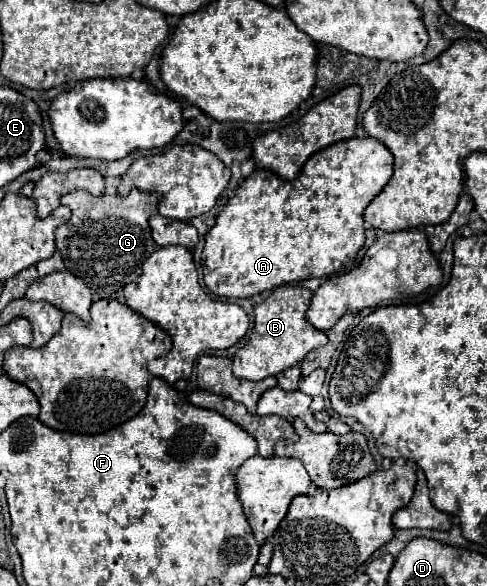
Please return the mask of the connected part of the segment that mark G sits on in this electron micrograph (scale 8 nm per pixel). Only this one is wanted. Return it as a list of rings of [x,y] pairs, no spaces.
[[[71,191],[63,195],[63,205],[71,209],[71,219],[63,225],[57,227],[55,231],[55,243],[59,253],[63,255],[63,263],[67,271],[77,275],[83,283],[87,283],[95,293],[97,299],[109,299],[113,293],[121,291],[127,283],[133,283],[141,275],[141,265],[143,261],[157,249],[153,237],[151,237],[151,227],[149,227],[149,217],[155,213],[159,201],[159,193],[143,195],[143,191],[131,191],[127,197],[121,195],[101,195],[93,197],[87,191]]]

